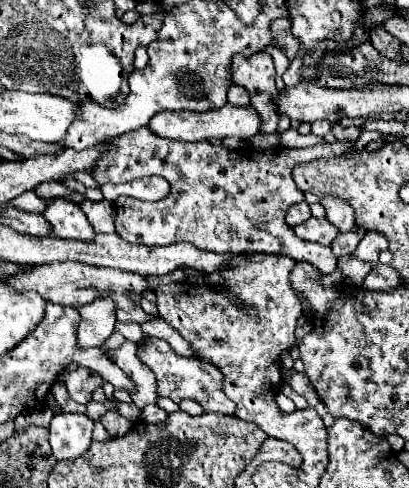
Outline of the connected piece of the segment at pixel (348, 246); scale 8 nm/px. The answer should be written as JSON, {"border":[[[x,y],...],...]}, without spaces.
{"border":[[[355,227],[355,231],[349,233],[339,233],[337,239],[333,241],[333,255],[341,257],[341,255],[351,255],[355,251],[355,247],[359,245],[359,241],[363,239],[365,231],[361,227]]]}

